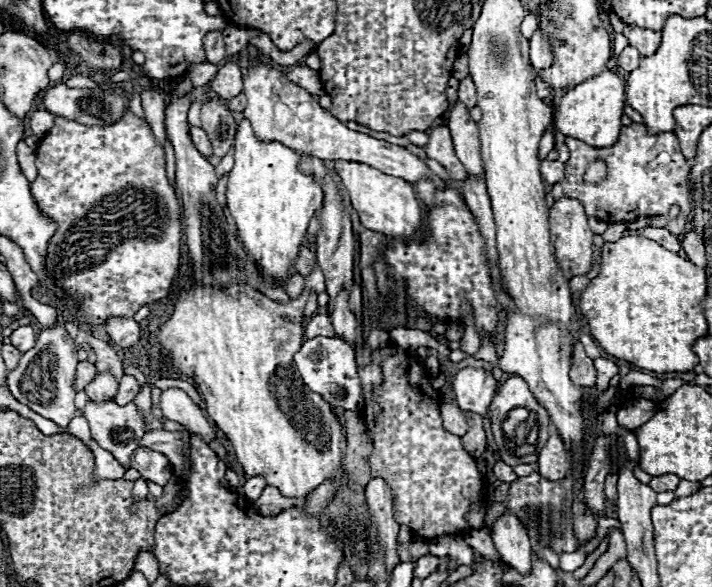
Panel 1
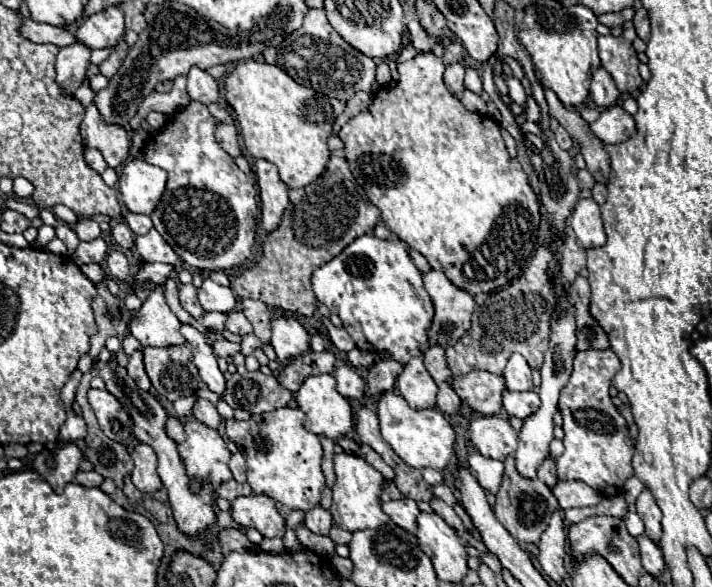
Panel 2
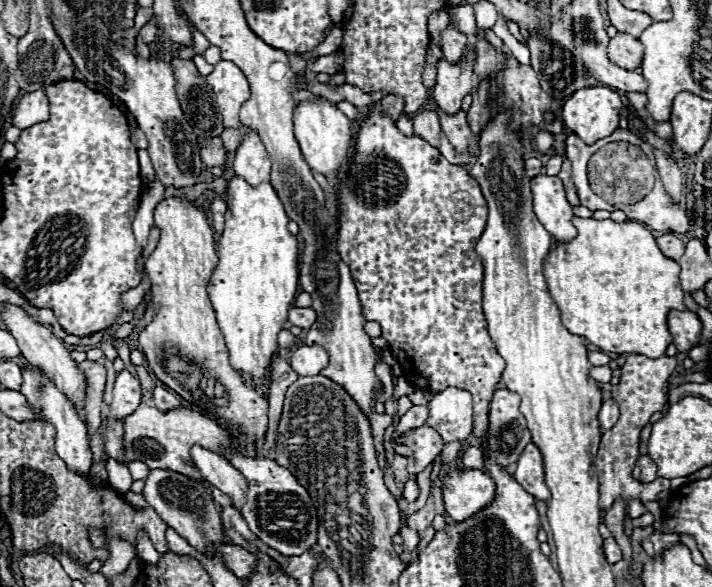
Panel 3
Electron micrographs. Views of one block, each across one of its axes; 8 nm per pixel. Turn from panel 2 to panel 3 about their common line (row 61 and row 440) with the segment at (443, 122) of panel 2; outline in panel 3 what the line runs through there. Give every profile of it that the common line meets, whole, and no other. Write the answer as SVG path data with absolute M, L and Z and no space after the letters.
M420 426L414 428L406 440L406 446L412 448L412 458L408 460L408 472L410 474L418 474L420 470L424 470L440 452L442 452L442 438L436 430L432 430L430 426Z

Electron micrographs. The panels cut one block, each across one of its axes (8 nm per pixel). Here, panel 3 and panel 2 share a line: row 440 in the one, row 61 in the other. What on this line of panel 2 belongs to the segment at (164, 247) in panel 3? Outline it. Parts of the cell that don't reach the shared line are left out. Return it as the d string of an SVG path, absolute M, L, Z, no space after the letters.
M246 60L240 62L226 78L226 100L236 112L236 122L240 126L240 134L244 138L244 146L252 158L262 158L278 166L280 178L288 188L304 188L310 182L314 182L320 174L326 170L326 162L330 158L330 148L326 144L328 134L332 132L334 120L342 114L344 102L336 98L328 98L324 94L318 94L306 86L296 84L284 70L278 66L270 66L266 62L258 60Z

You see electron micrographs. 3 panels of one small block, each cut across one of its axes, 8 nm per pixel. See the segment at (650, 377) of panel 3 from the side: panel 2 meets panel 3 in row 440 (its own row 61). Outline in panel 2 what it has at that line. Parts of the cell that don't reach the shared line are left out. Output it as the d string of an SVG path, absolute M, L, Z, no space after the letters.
M598 36L598 52L602 68L612 76L616 88L622 94L632 94L640 88L642 78L638 74L638 56L630 42L622 36Z

